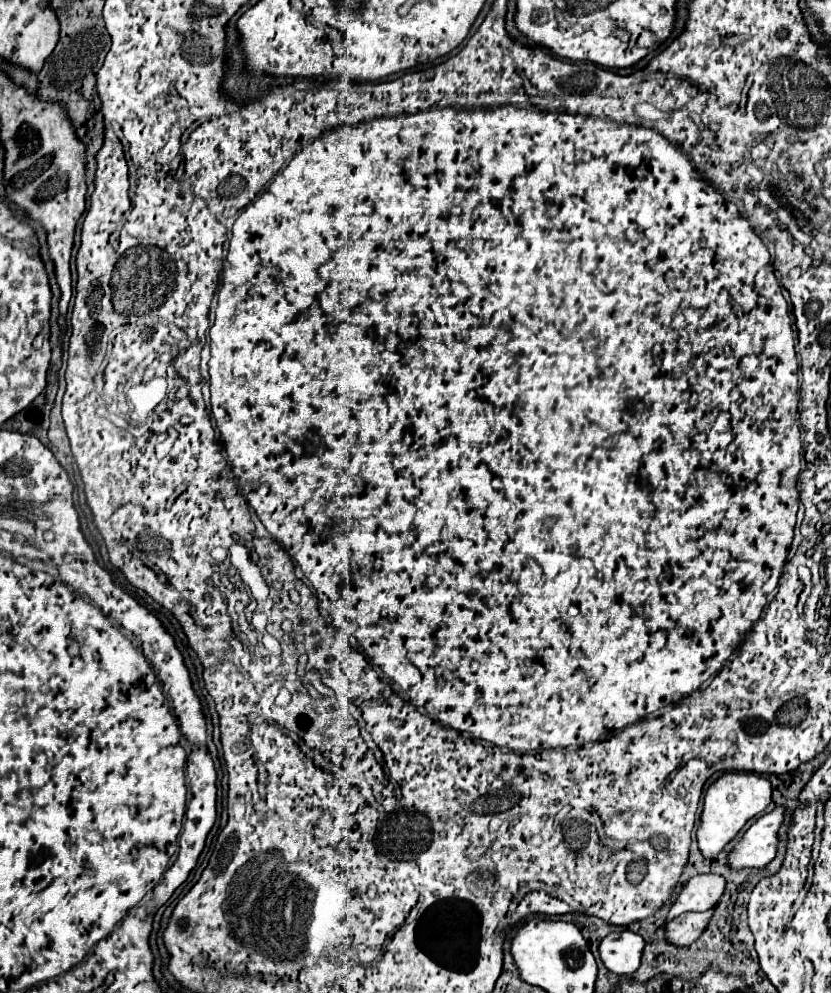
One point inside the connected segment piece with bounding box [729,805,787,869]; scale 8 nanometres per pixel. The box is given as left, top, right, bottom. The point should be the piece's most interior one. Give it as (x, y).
(759, 844)

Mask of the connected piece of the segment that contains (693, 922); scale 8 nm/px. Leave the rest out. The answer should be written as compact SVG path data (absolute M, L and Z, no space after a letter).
M709 909L705 913L689 913L679 915L675 921L669 921L665 925L665 937L675 945L691 945L701 937L705 927L709 925L715 909Z

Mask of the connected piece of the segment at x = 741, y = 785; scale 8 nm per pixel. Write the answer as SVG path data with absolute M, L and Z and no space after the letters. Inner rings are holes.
M727 773L719 777L713 785L709 785L705 795L705 805L701 813L701 825L697 831L697 841L703 857L715 857L723 851L723 847L737 837L741 827L763 813L771 803L771 783L761 775L745 775L745 773Z

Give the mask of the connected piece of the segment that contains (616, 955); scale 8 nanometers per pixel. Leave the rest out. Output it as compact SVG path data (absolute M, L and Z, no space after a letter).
M623 931L621 935L609 933L601 945L599 953L605 967L617 975L631 975L641 965L641 955L645 949L645 939L639 933Z

